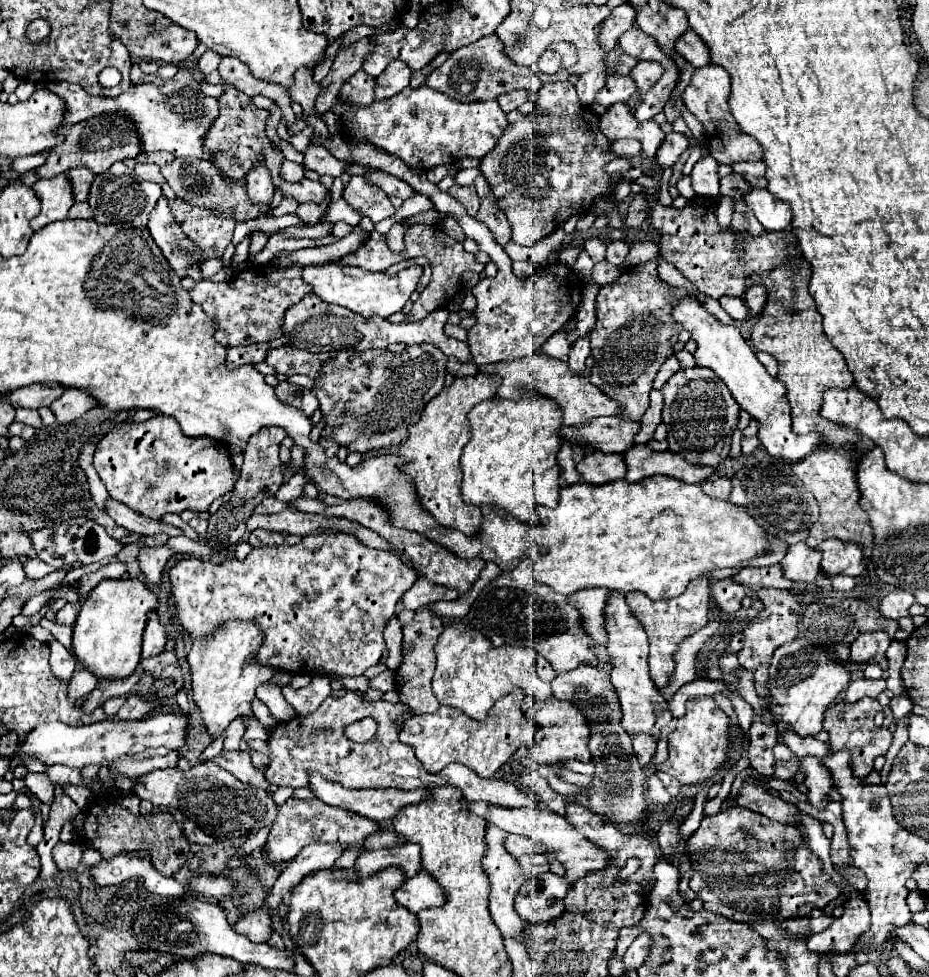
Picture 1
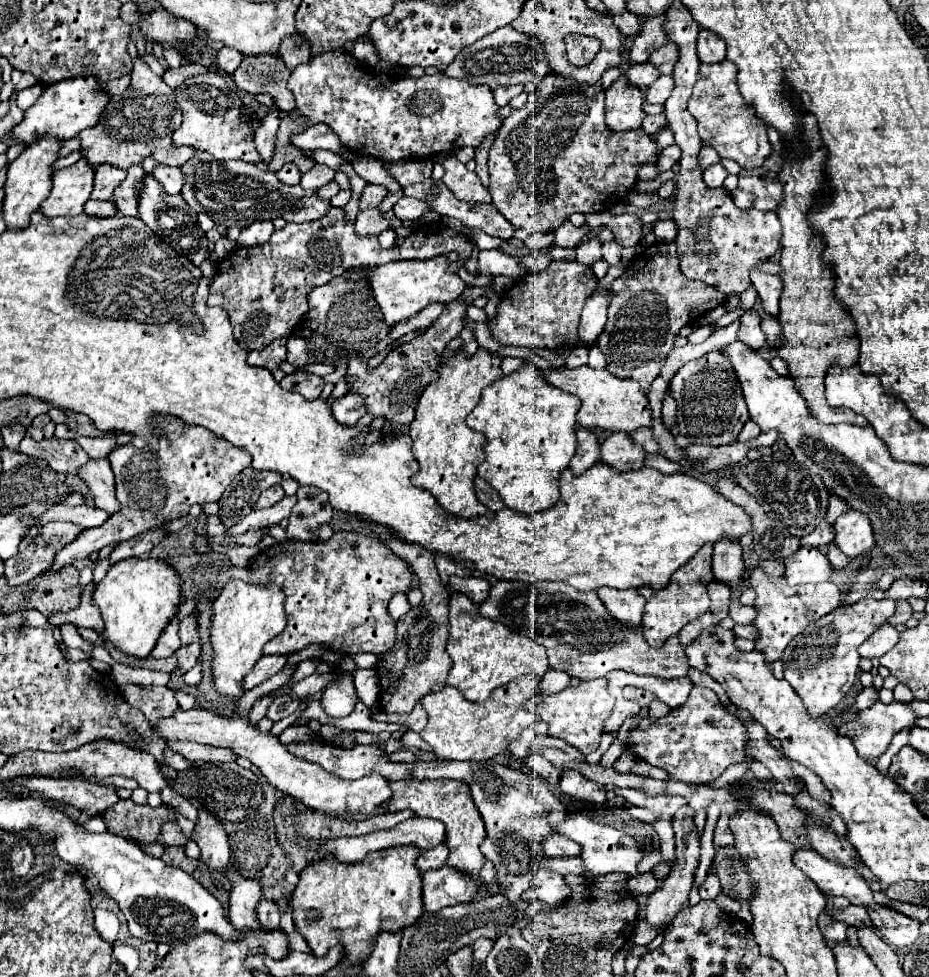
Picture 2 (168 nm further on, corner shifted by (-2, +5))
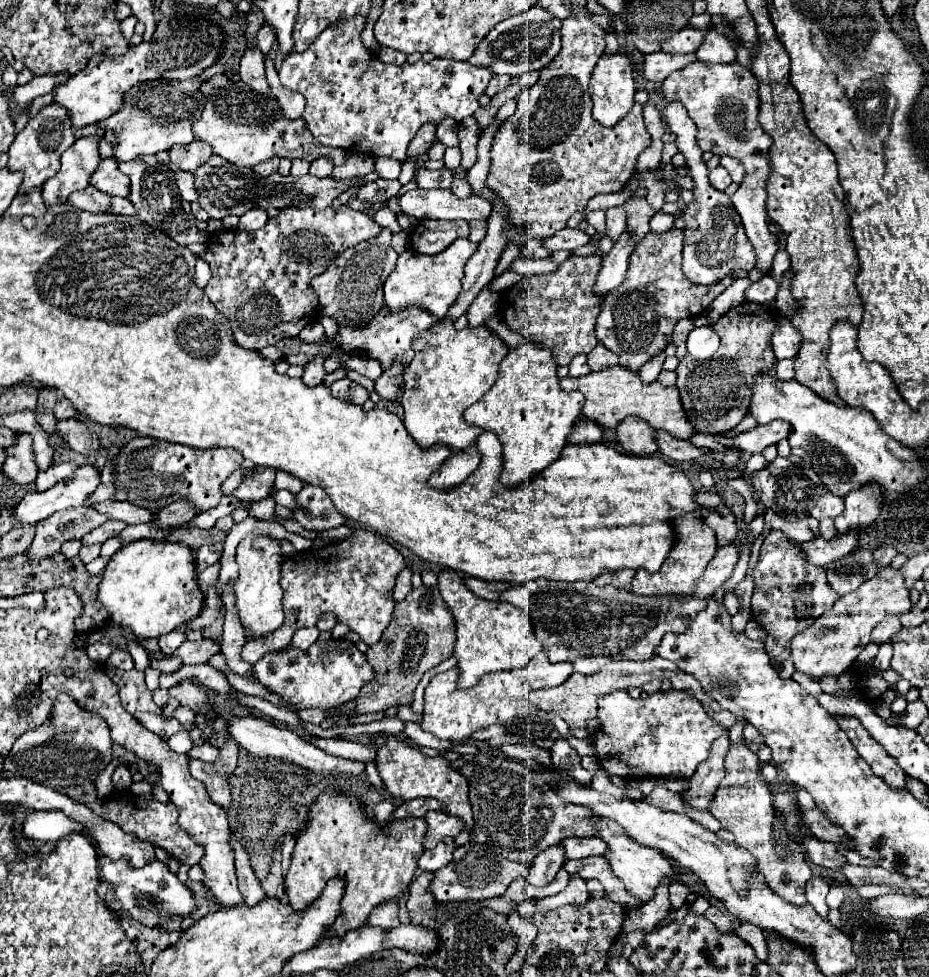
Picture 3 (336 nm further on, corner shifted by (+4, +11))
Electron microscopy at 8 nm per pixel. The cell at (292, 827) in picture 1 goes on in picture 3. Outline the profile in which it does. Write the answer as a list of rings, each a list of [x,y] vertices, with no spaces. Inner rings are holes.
[[[419,797],[419,799],[411,799],[407,803],[403,803],[401,807],[395,809],[393,819],[403,819],[403,817],[423,817],[427,811],[431,809],[443,809],[443,803],[439,803],[437,799],[427,799],[427,797]]]

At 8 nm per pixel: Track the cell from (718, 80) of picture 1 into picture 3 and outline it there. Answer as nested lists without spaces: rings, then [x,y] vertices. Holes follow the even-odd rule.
[[[691,63],[691,67],[685,67],[673,75],[669,75],[669,79],[663,81],[661,93],[665,97],[665,101],[679,101],[685,109],[687,115],[693,119],[693,123],[697,125],[697,145],[701,147],[701,151],[713,151],[715,155],[729,155],[729,157],[737,157],[743,167],[745,167],[745,179],[739,185],[737,193],[731,197],[741,223],[747,231],[749,241],[753,243],[755,251],[757,251],[757,267],[763,269],[763,273],[767,273],[767,269],[771,267],[773,255],[777,253],[779,245],[777,239],[769,233],[767,229],[767,211],[765,211],[765,201],[767,201],[767,179],[771,175],[771,163],[769,163],[769,147],[771,147],[771,137],[761,129],[757,115],[759,115],[759,95],[757,95],[757,79],[751,75],[749,69],[745,69],[743,65],[735,63]]]

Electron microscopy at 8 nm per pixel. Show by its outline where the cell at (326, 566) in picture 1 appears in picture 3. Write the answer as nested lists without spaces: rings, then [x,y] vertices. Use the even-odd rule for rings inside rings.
[[[357,529],[353,537],[333,541],[325,549],[287,557],[281,569],[285,623],[263,639],[249,639],[249,647],[243,647],[243,659],[247,663],[255,663],[261,659],[261,651],[265,651],[265,647],[273,647],[273,651],[287,647],[297,629],[315,627],[323,613],[335,613],[339,623],[347,623],[367,645],[377,643],[377,639],[381,639],[381,631],[385,631],[391,621],[395,607],[393,585],[401,569],[405,569],[403,555],[381,535],[367,529]]]

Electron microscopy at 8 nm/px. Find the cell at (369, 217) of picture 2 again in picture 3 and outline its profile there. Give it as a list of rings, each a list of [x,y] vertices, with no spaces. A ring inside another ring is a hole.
[[[381,209],[381,211],[377,211],[375,215],[373,215],[373,213],[369,213],[369,215],[371,215],[371,219],[375,219],[377,225],[389,227],[393,233],[399,233],[399,231],[401,231],[401,227],[399,227],[399,223],[397,223],[397,215],[395,215],[391,209]]]

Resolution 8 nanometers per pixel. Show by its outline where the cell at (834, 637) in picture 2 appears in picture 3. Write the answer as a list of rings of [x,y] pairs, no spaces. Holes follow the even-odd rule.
[[[885,567],[873,579],[863,583],[857,591],[841,595],[837,601],[843,603],[845,613],[841,615],[823,615],[809,631],[803,631],[793,639],[791,657],[797,671],[821,679],[821,675],[841,675],[847,671],[865,645],[871,641],[871,631],[889,615],[901,615],[911,611],[913,603],[909,599],[909,589],[903,583],[903,575],[897,569]]]

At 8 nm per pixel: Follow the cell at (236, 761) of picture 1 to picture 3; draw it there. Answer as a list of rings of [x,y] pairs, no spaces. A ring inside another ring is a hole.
[[[131,669],[121,675],[119,681],[119,695],[123,707],[149,731],[155,735],[161,735],[169,739],[177,731],[181,731],[181,725],[177,719],[165,719],[163,709],[157,707],[151,699],[151,691],[145,685],[145,673]]]

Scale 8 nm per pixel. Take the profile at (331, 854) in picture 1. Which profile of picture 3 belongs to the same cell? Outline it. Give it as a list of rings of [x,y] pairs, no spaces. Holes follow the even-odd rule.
[[[429,811],[429,815],[425,815],[427,819],[427,839],[425,839],[425,845],[427,849],[433,849],[443,837],[457,837],[463,829],[465,829],[465,823],[459,819],[459,817],[453,817],[453,815],[447,815],[443,811]]]

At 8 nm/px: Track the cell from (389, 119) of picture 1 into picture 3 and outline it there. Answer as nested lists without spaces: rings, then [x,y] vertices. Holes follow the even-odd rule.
[[[361,15],[333,23],[319,35],[319,39],[313,43],[313,47],[309,47],[309,51],[287,55],[287,59],[281,63],[279,77],[285,87],[305,97],[307,107],[303,111],[303,119],[317,141],[327,147],[341,147],[347,153],[363,153],[373,157],[383,155],[405,163],[407,147],[423,123],[431,119],[439,123],[445,117],[455,117],[457,121],[463,121],[479,109],[477,99],[485,93],[493,71],[489,67],[475,67],[467,61],[449,59],[433,59],[429,63],[417,61],[403,65],[385,65],[361,43],[361,31],[365,29],[365,25],[367,19]]]

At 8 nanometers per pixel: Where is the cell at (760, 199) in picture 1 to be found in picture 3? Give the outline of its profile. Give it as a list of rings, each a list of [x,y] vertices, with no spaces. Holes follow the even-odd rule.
[[[721,155],[721,159],[719,159],[719,165],[721,167],[725,167],[727,171],[729,171],[729,175],[731,175],[731,179],[733,179],[733,183],[741,183],[741,179],[743,179],[743,167],[741,167],[741,163],[737,161],[737,159],[733,159],[733,157],[727,157],[727,155]]]

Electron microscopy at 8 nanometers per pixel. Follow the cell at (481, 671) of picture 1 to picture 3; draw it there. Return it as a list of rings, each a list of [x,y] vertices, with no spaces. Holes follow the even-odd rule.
[[[443,569],[439,573],[439,591],[451,613],[455,615],[457,641],[453,655],[457,657],[461,669],[459,687],[473,687],[485,673],[525,667],[533,659],[533,655],[541,651],[541,643],[535,637],[535,629],[529,615],[509,603],[477,597],[467,589],[463,573]]]

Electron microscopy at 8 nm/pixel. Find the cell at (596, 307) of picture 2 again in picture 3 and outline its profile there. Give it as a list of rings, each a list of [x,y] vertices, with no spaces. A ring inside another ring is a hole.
[[[629,229],[621,233],[613,249],[603,257],[601,271],[595,283],[597,293],[609,293],[613,287],[619,287],[625,279],[627,265],[629,265],[629,255],[635,249],[635,241],[629,237]]]

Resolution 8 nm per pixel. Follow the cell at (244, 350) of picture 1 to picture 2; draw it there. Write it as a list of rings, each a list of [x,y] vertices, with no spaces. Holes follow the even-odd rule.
[[[281,337],[281,339],[275,339],[271,345],[259,349],[259,351],[249,351],[247,363],[275,371],[279,367],[279,363],[285,361],[285,343],[287,343],[287,337]]]

